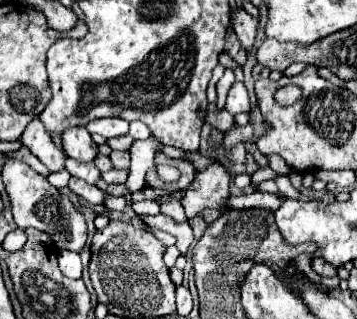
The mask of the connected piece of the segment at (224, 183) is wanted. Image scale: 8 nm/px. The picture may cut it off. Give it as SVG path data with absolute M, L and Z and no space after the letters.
M212 164L202 172L196 172L196 178L192 186L186 190L186 196L182 200L182 206L186 210L186 216L192 218L194 212L202 212L206 208L216 208L220 212L228 212L226 206L230 198L230 174L222 164Z

